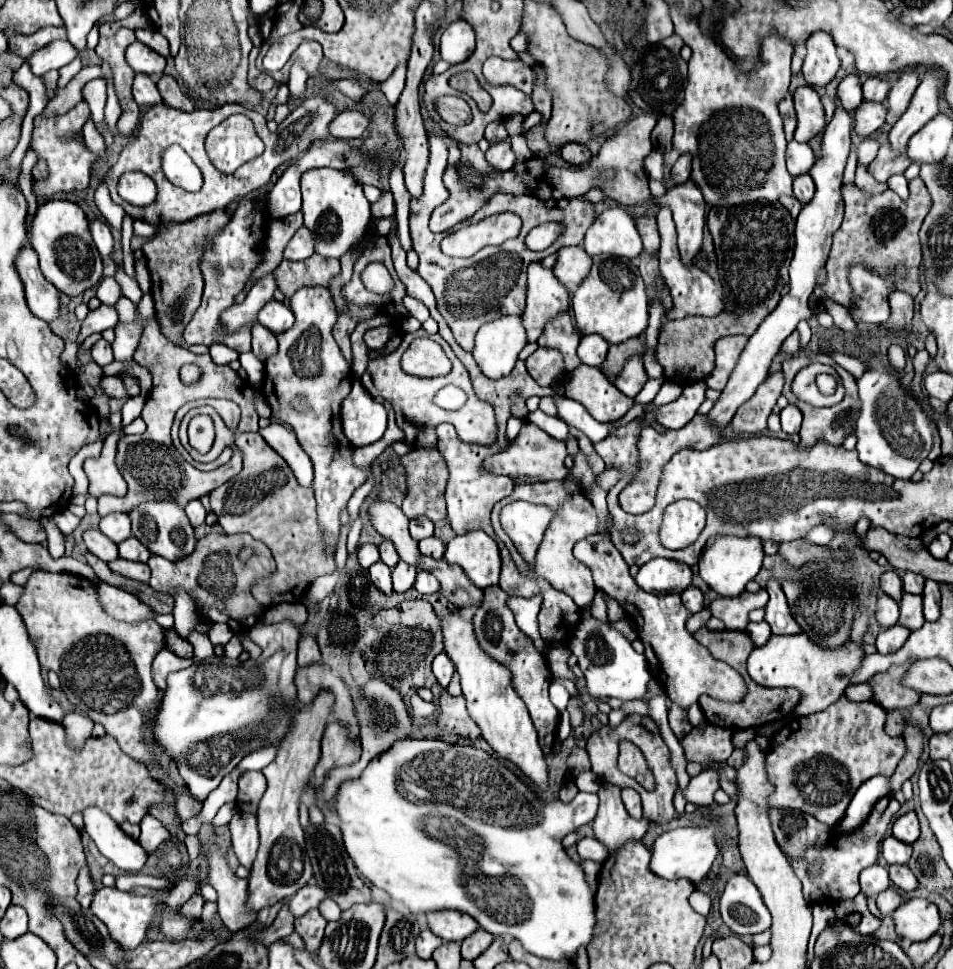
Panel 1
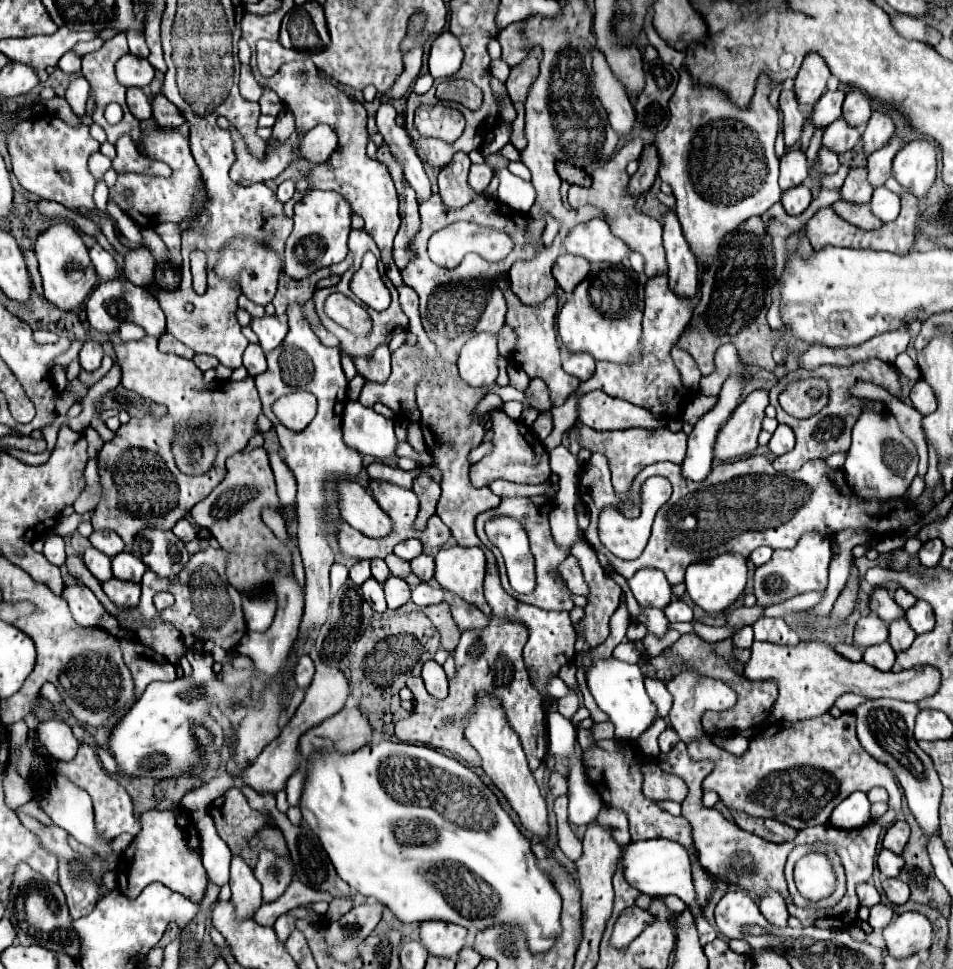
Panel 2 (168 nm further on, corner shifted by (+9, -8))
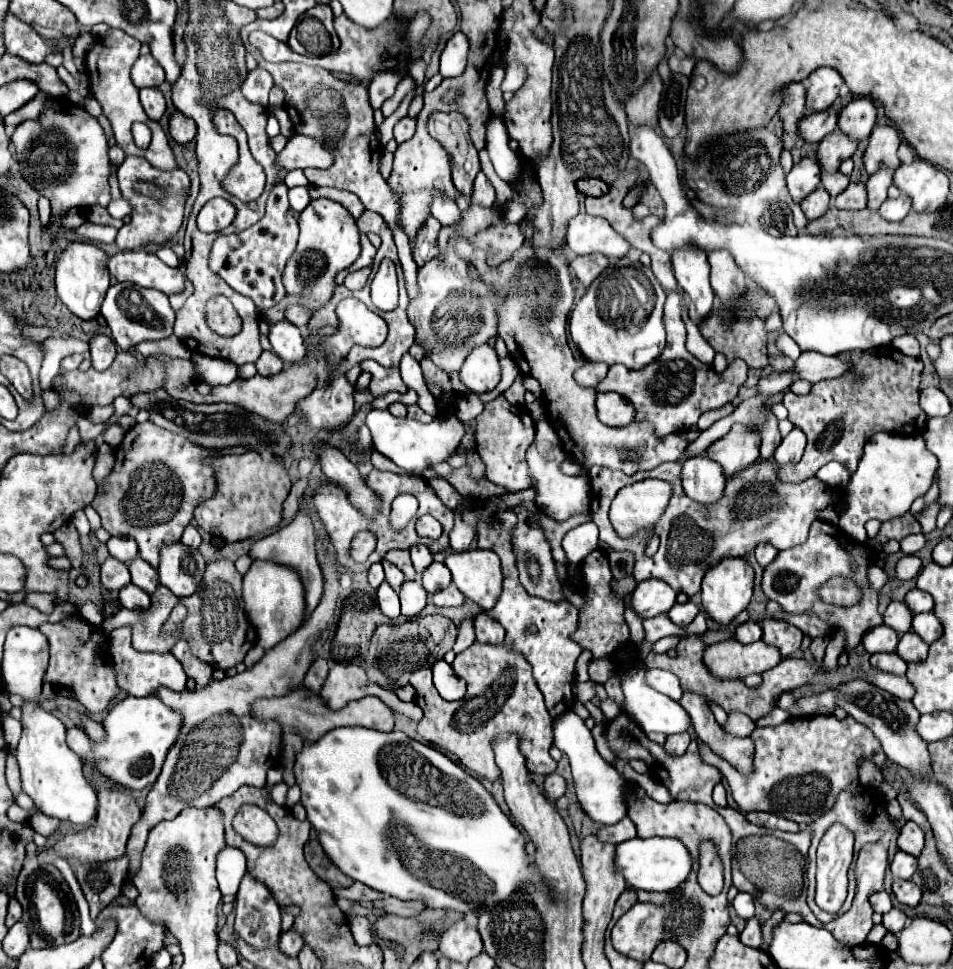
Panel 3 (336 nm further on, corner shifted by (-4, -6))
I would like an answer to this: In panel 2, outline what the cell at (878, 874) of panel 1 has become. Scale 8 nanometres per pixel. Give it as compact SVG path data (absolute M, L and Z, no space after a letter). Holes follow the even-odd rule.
M868 881L868 883L860 883L856 887L856 895L860 899L860 905L866 905L866 907L872 907L876 903L880 903L880 893L876 891L874 883Z

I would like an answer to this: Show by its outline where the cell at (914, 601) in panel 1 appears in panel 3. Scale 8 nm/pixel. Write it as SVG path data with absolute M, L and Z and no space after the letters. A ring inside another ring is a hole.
M907 631L901 635L899 639L899 645L897 645L897 655L907 661L907 663L913 663L913 661L925 661L927 659L927 649L929 645L925 641L921 641L913 631Z

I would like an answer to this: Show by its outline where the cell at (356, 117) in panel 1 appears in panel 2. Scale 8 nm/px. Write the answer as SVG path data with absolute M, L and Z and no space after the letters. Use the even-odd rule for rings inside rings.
M318 125L310 129L300 143L300 155L312 163L324 163L338 147L338 135L330 125Z

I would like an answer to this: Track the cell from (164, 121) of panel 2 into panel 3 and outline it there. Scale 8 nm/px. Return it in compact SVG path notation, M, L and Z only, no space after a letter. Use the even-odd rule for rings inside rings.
M175 111L175 113L171 115L171 121L169 121L169 135L173 137L175 143L187 145L187 143L191 143L191 141L195 139L195 135L197 135L197 125L195 125L193 119L189 119L189 117L185 117L183 113Z

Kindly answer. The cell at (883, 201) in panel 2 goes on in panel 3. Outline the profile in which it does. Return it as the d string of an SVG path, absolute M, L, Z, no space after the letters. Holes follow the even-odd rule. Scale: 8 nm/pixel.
M901 195L899 199L887 199L879 209L885 221L903 221L909 211L911 211L911 201L905 195Z

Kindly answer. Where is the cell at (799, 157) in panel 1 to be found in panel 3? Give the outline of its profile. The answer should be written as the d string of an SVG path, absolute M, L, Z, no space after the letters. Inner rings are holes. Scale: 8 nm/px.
M801 159L787 175L787 189L795 203L801 203L809 193L817 189L821 183L819 179L819 165L815 159Z

